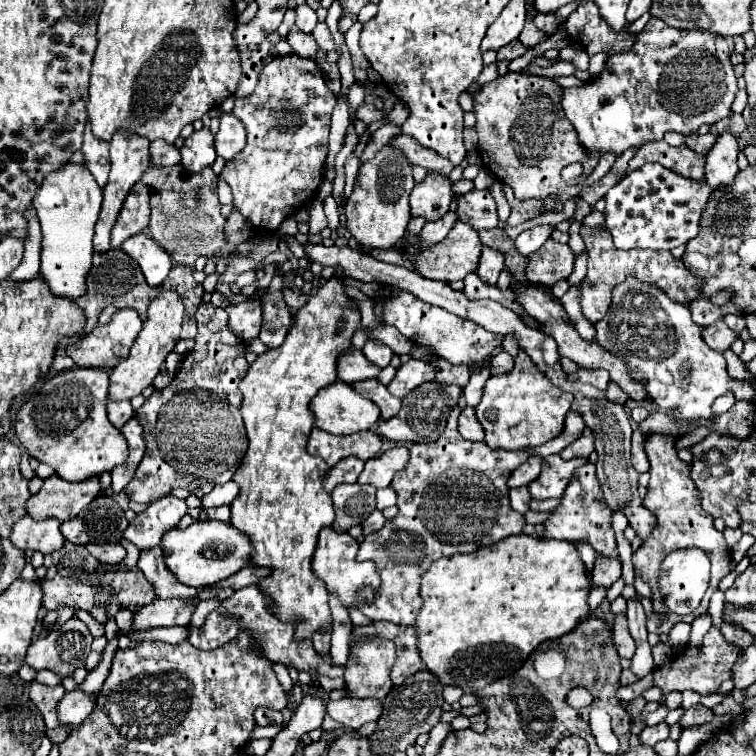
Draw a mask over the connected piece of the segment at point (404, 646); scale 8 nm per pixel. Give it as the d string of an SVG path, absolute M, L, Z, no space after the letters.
M386 621L370 623L366 627L354 627L352 635L358 637L386 637L396 643L396 663L392 667L390 679L394 685L402 685L406 677L412 677L422 669L422 659L418 657L418 633L414 625L394 625Z

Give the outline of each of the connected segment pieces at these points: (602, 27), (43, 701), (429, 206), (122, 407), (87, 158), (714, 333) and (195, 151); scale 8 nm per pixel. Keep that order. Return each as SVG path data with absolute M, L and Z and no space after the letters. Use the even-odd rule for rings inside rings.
M584 1L578 5L574 13L562 23L566 29L570 41L584 49L588 55L596 53L626 53L630 45L634 45L634 33L628 31L628 27L622 29L622 33L614 33L606 21L602 21L598 7L592 1Z
M32 681L30 685L30 699L34 701L34 705L40 709L46 727L48 729L56 729L58 725L58 701L64 697L64 687L56 685L56 687L48 687L48 685L40 685L36 681Z
M428 173L422 183L416 183L410 195L412 217L422 215L428 221L436 221L450 209L452 199L452 181L438 173Z
M108 401L106 409L108 409L108 419L118 429L122 429L122 425L134 415L134 409L132 409L130 401Z
M90 123L84 129L84 145L82 145L82 153L84 153L84 163L90 169L90 173L94 175L96 183L100 187L106 185L108 181L108 171L110 171L110 157L108 157L108 143L106 141L98 141L98 137L94 137L90 133Z
M716 321L716 323L710 325L710 327L704 327L702 337L704 337L706 345L710 345L710 349L714 349L714 351L718 351L718 353L730 349L730 345L732 345L736 339L740 339L740 335L738 335L736 331L732 331L730 327L726 327L726 323L722 323L722 321Z
M208 127L194 131L188 139L184 139L180 153L182 153L182 165L186 167L186 171L200 171L202 167L212 165L216 159L212 131Z

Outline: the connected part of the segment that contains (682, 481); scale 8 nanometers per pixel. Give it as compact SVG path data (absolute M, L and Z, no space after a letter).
M660 433L650 435L646 441L646 453L650 461L650 483L644 497L644 507L658 517L658 529L654 529L654 533L634 555L636 573L650 585L654 595L658 585L658 569L664 557L678 549L698 547L706 549L706 555L712 561L712 575L716 575L718 585L720 577L728 573L728 545L724 541L724 535L714 527L714 519L702 509L702 505L698 505L698 489L694 489L694 481L690 481L690 463L680 461L676 453L676 437Z

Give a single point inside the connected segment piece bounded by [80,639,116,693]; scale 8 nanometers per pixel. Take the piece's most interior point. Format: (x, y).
(94, 681)

